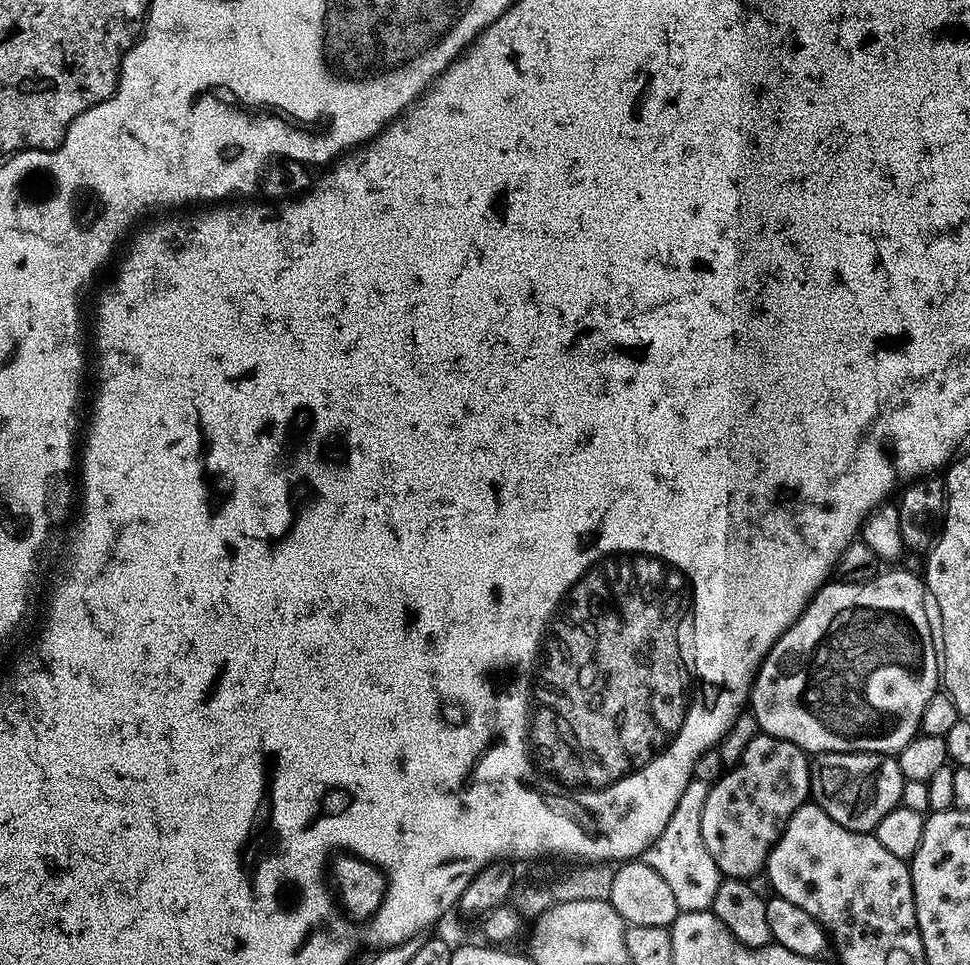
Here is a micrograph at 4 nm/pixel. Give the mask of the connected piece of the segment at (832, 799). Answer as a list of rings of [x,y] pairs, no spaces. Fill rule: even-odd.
[[[822,752],[811,761],[810,764],[810,796],[811,799],[838,826],[846,826],[846,830],[855,832],[875,833],[878,822],[890,814],[900,804],[902,798],[902,786],[905,778],[899,769],[897,757],[892,754],[881,754],[879,752]]]

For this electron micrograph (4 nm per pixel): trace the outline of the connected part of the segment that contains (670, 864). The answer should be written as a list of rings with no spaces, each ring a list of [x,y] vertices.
[[[700,780],[686,786],[682,798],[678,798],[678,806],[674,810],[670,822],[666,822],[666,830],[662,830],[662,834],[658,834],[656,841],[646,849],[642,857],[645,864],[658,870],[658,874],[662,874],[666,886],[670,886],[670,890],[674,893],[674,902],[678,902],[680,912],[707,911],[713,905],[715,894],[722,881],[720,872],[717,870],[717,863],[714,862],[714,858],[706,848],[706,842],[702,839],[702,811],[705,810],[709,789],[709,785],[704,782]]]

